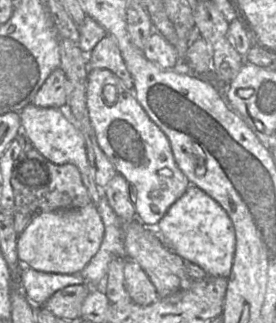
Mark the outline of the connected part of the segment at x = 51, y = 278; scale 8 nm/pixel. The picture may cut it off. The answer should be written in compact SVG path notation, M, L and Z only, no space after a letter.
M22 266L19 286L26 297L35 305L42 306L56 291L71 285L86 283L80 274L41 272Z

